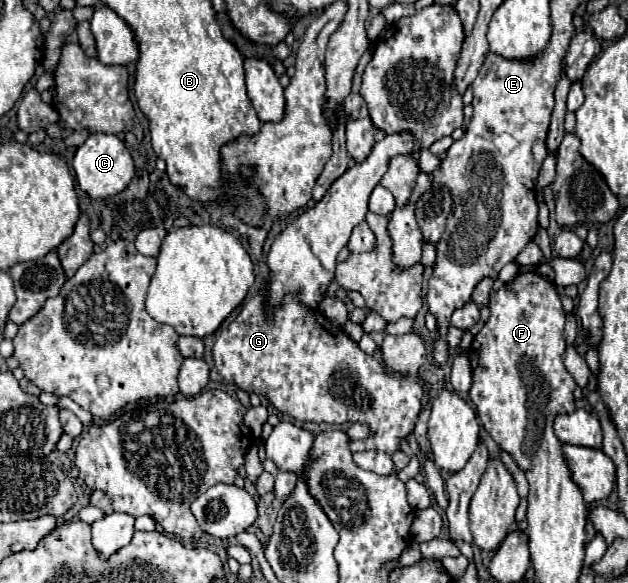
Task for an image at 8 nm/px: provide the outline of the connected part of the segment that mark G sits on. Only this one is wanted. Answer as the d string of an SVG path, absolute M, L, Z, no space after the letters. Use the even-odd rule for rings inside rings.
M261 288L245 306L243 310L239 312L239 316L217 336L215 344L213 344L213 360L215 360L215 368L217 372L227 380L227 382L233 382L237 388L245 390L245 392L255 392L259 396L265 396L281 414L287 414L291 416L293 420L297 422L325 422L325 424L345 424L345 422L357 422L357 424L365 424L369 428L369 438L365 440L357 440L357 442L351 442L351 452L365 452L365 450L377 450L377 452L387 452L387 454L393 454L401 448L401 442L413 434L415 426L417 426L417 420L419 420L419 412L423 408L423 388L421 384L413 378L413 376L405 376L405 374L397 374L397 372L387 372L385 364L383 362L377 362L375 356L369 356L365 352L361 352L359 344L341 328L341 326L335 326L329 318L323 316L323 312L315 310L315 308L309 308L305 304L299 302L297 294L285 294L281 304L279 306L273 306L269 310L269 290L267 288Z

